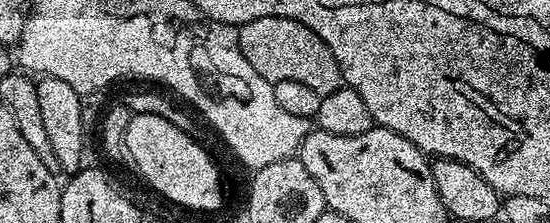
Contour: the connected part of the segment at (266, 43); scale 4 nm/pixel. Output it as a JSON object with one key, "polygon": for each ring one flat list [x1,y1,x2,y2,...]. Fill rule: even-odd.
{"polygon":[[255,18,238,27,238,46,253,70,271,83,283,80,302,82,321,97,344,87,344,75,329,46,304,23,295,19]]}

